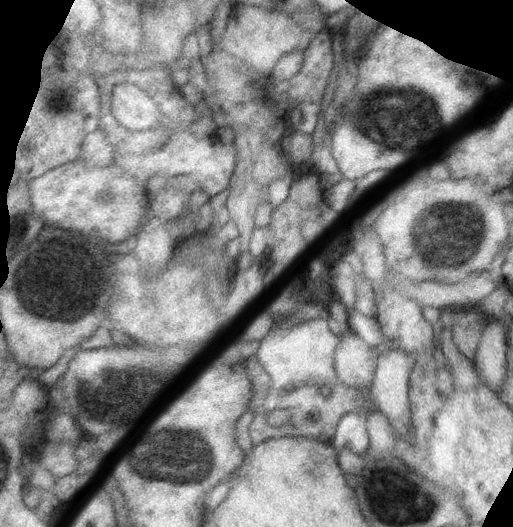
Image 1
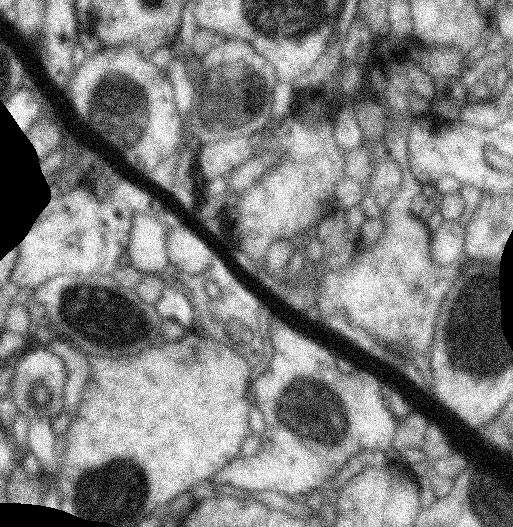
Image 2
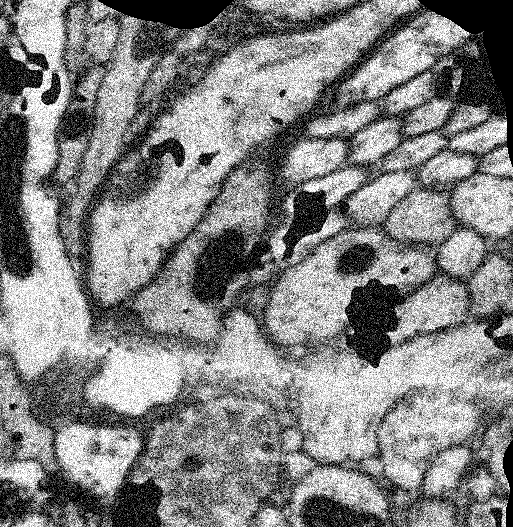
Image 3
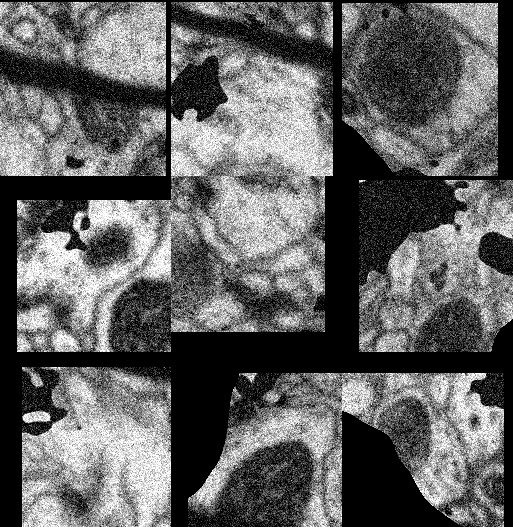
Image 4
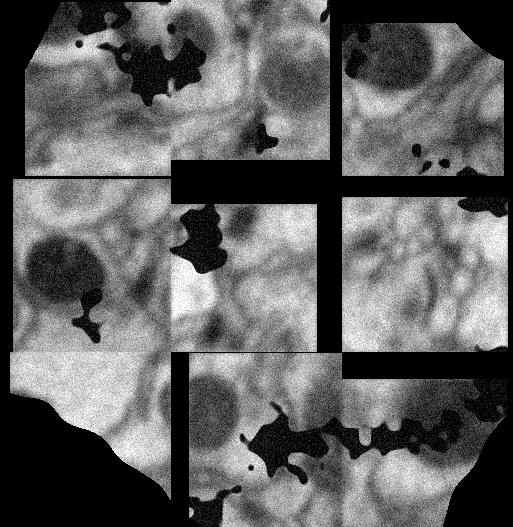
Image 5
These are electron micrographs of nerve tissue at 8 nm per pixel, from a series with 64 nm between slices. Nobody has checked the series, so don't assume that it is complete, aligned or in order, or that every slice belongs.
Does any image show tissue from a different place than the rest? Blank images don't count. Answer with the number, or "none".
3

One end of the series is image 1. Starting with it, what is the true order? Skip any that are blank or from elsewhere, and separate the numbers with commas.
1, 2, 5, 4

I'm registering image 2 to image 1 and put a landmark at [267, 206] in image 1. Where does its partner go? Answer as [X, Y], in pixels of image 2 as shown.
[352, 157]

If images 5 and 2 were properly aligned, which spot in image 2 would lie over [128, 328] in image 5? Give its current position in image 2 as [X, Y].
[202, 364]

